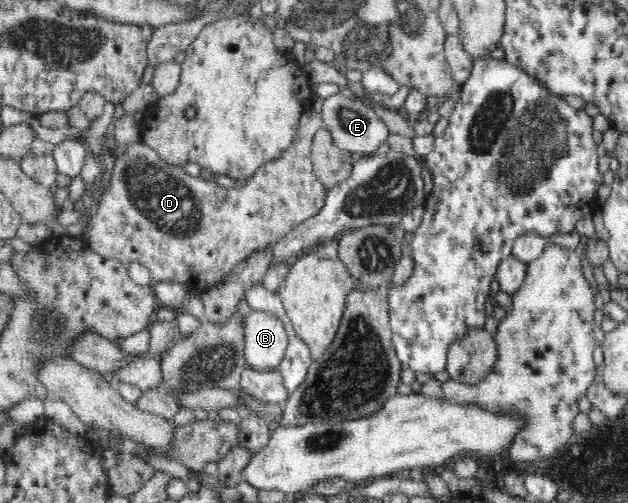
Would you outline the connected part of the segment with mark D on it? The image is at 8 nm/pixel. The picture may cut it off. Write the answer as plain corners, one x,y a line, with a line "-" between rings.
307,110
301,116
297,139
278,159
266,161
255,175
241,187
215,187
210,181
201,177
191,177
181,166
169,166
159,155
151,153
149,147
141,140
129,147
131,155
121,155
111,171
109,187
103,193
97,211
92,211
93,219
89,220
85,241
95,253
115,257
124,264
141,263
151,272
151,283
176,282
189,283
195,269
209,271
211,282
208,288
218,286
227,280
233,268
243,263
253,254
264,254
271,250
293,228
317,217
319,211
327,205
329,191
315,176
312,163
313,137
324,127
321,112

